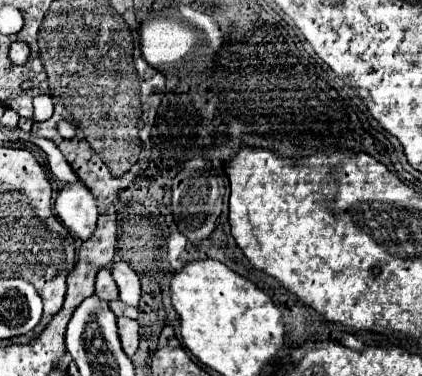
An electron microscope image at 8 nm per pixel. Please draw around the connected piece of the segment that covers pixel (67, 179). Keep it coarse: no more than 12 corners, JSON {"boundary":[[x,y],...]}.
{"boundary":[[23,135],[41,147],[49,161],[49,171],[61,183],[81,181],[61,151],[43,137]]}

